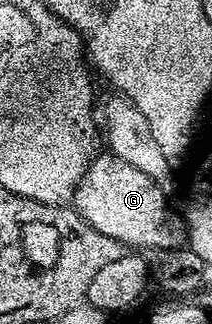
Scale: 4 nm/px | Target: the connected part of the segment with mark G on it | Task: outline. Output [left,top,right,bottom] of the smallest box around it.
[73,154,185,250]

